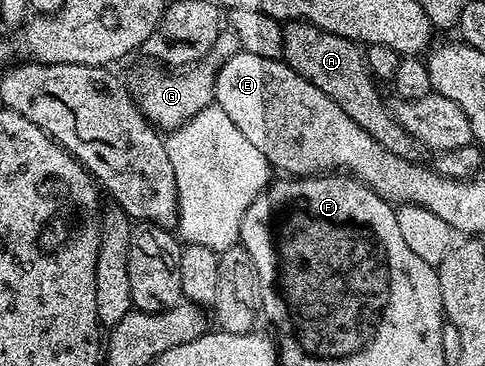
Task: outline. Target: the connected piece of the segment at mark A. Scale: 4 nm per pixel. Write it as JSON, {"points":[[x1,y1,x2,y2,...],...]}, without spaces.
{"points":[[289,20,282,25,283,51,281,59,301,78,313,82,321,94,333,98,361,130,365,130,385,150,397,154,406,160,418,161,421,146,397,122,394,111,383,102,377,82,367,69,364,49,349,38,341,38,332,32,322,32,316,24,307,20]]}

